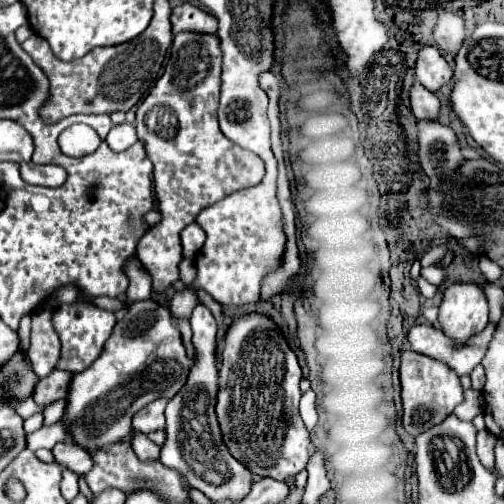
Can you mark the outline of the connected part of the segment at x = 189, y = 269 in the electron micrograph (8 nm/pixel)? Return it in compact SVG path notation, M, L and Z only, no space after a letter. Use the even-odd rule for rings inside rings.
M182 258L182 262L180 262L178 268L180 268L180 280L182 280L184 284L192 282L192 278L194 278L194 274L196 274L196 272L194 272L194 270L196 270L196 268L194 268L194 262L192 262L190 258Z

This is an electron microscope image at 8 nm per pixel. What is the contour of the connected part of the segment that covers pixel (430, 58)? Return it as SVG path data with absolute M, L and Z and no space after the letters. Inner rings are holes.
M424 46L418 52L418 62L416 62L416 80L432 90L440 92L442 86L452 78L452 70L444 56L440 56L440 50L434 46Z

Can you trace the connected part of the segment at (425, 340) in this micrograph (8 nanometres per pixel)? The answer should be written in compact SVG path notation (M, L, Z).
M418 324L410 330L408 340L414 352L448 362L448 366L452 366L458 376L464 376L482 362L488 350L488 342L492 340L492 330L496 330L496 326L488 324L480 334L468 338L466 344L460 344L430 324Z

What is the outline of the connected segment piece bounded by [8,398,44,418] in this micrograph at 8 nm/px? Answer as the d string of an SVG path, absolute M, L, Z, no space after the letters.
M28 398L26 402L20 402L20 404L8 404L8 406L12 406L22 418L28 418L28 416L44 410L44 406L38 406L36 402L32 402L32 398Z

